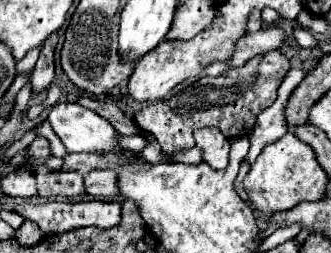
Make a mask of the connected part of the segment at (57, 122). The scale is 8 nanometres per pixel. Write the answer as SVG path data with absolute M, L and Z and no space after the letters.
M61 102L53 106L49 122L69 152L103 152L119 148L113 126L81 104Z

